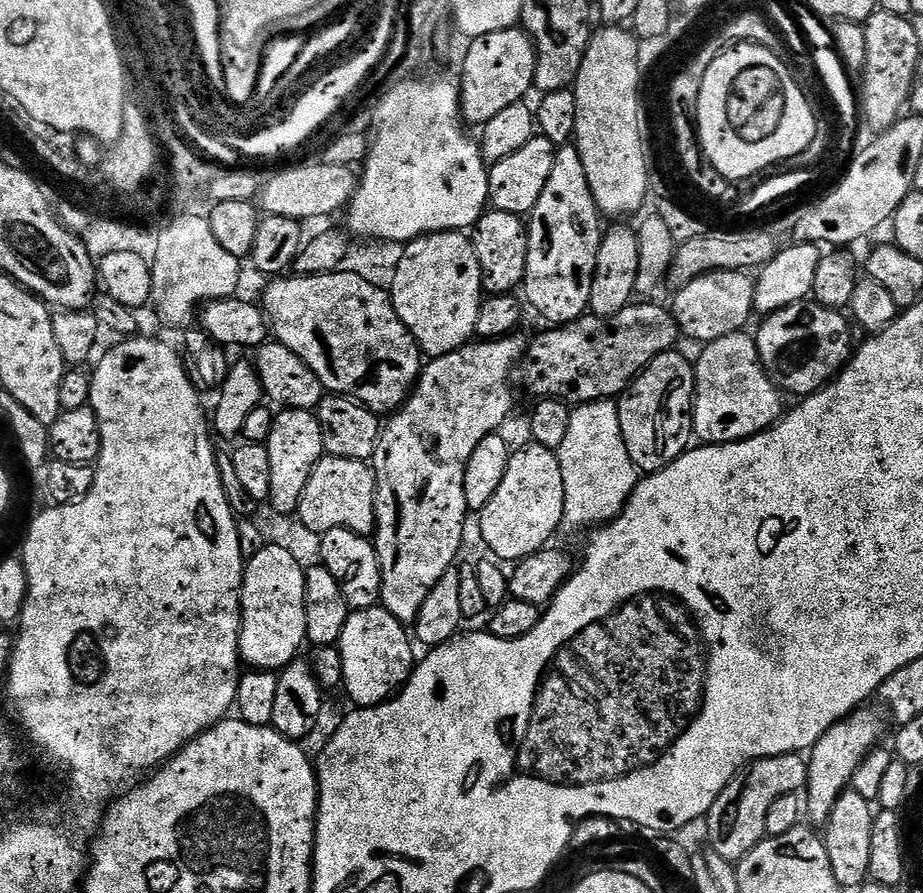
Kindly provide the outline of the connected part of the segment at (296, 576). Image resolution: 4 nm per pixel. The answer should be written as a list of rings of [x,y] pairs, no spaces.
[[[265,543],[264,548],[246,561],[244,566],[244,581],[240,587],[240,658],[249,669],[252,670],[279,670],[284,668],[290,661],[301,655],[300,647],[305,647],[308,635],[306,634],[306,582],[304,574],[306,569],[294,560],[293,555],[282,547],[271,543]]]

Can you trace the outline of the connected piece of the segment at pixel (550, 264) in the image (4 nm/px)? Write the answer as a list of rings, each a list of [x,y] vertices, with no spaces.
[[[574,144],[561,145],[557,149],[554,160],[554,169],[550,172],[550,179],[546,182],[546,187],[542,190],[542,196],[539,198],[538,206],[530,213],[530,221],[528,224],[528,252],[527,252],[527,268],[524,275],[522,292],[525,292],[525,301],[531,306],[552,326],[567,326],[572,322],[579,320],[581,316],[589,311],[589,300],[593,292],[593,278],[596,276],[597,258],[600,253],[600,248],[603,244],[604,225],[602,226],[602,213],[597,206],[596,199],[593,196],[593,191],[590,190],[589,183],[586,177],[585,167],[582,166],[580,151]]]

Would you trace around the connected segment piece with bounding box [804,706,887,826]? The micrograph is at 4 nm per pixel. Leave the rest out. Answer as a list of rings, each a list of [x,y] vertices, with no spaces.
[[[862,706],[831,727],[810,750],[804,796],[806,816],[813,825],[822,826],[827,823],[837,798],[851,785],[857,766],[879,745],[879,739],[886,728],[885,721],[887,719],[882,712],[880,714],[872,706]]]

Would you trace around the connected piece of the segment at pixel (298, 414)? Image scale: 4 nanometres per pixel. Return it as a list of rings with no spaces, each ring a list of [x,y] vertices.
[[[285,408],[275,413],[276,421],[270,430],[268,439],[268,453],[270,454],[270,494],[267,503],[274,511],[280,511],[286,516],[291,516],[299,509],[302,490],[306,490],[306,482],[314,470],[314,466],[324,455],[322,442],[322,426],[318,422],[315,411],[307,408]]]

